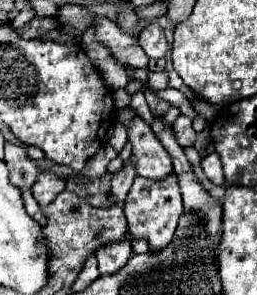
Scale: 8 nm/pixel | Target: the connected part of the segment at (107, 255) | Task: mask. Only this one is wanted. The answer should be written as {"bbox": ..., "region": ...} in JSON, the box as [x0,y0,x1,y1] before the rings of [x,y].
{"bbox":[95,235,131,275],"region":[[[129,235],[125,237],[125,241],[105,245],[101,249],[97,249],[95,257],[97,257],[97,265],[99,265],[101,275],[119,271],[131,257],[131,239],[129,239]]]}

